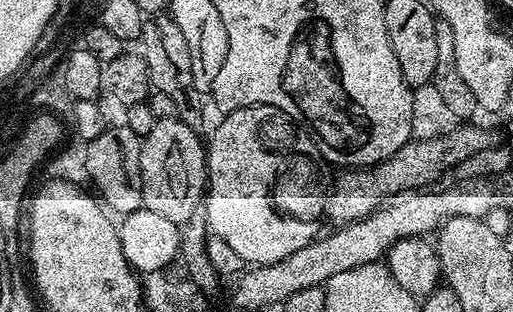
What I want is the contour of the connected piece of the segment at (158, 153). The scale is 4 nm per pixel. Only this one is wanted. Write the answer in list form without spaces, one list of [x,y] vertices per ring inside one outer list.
[[[180,118],[156,119],[153,130],[141,140],[141,190],[143,207],[182,226],[200,211],[207,191],[207,150],[204,137]]]

